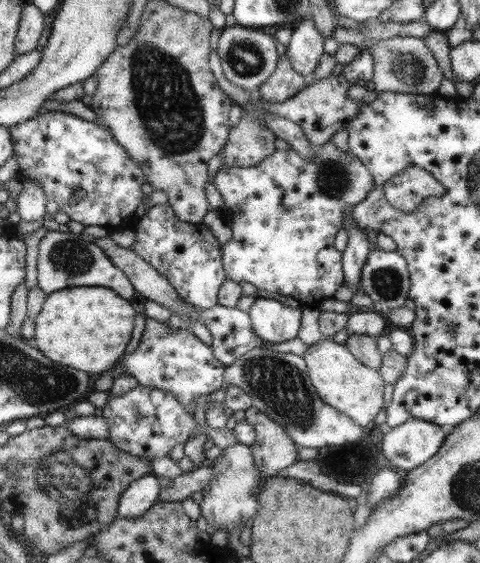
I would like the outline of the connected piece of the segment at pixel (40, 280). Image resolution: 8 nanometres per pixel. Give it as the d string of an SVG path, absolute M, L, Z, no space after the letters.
M48 227L48 232L37 246L37 287L49 295L62 289L77 286L108 287L124 299L134 296L128 279L93 242L85 237L57 227Z

